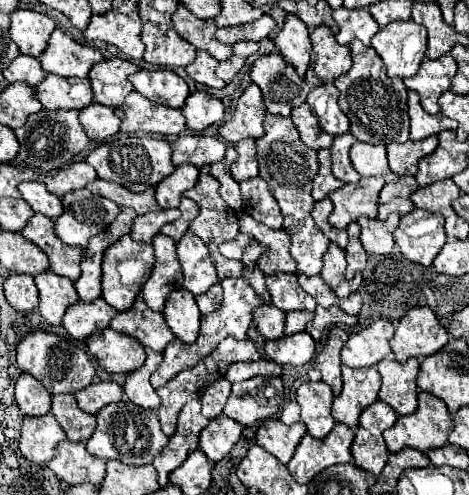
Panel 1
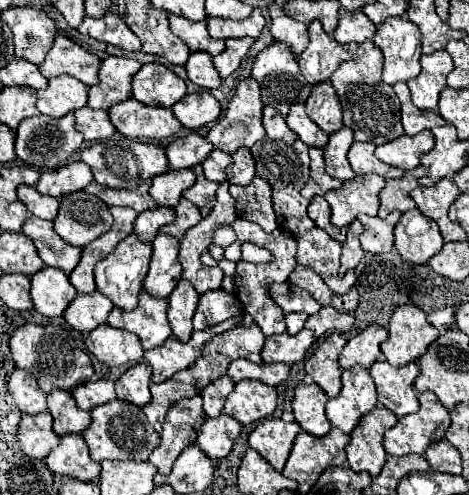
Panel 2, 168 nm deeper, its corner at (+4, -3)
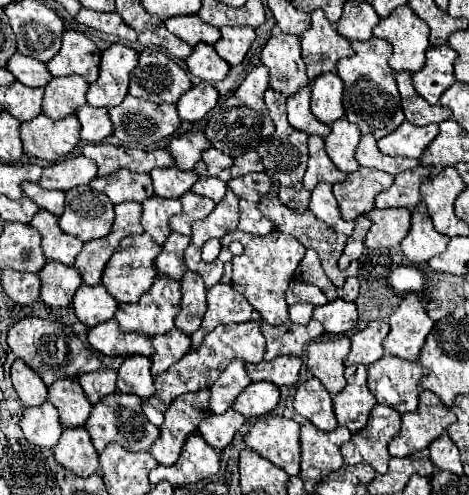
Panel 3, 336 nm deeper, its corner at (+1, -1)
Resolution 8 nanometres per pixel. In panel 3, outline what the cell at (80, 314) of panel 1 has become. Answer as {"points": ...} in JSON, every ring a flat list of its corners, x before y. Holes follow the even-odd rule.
{"points":[[82,284,74,294,72,308,84,326,94,328,114,318,114,312,118,310,118,302,106,292,102,284,100,286]]}

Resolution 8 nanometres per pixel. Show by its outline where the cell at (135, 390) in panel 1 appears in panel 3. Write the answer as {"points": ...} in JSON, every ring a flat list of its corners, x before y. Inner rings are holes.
{"points":[[128,356,118,370,118,390,136,394,142,400,150,398,156,392,154,378,150,374,150,358]]}

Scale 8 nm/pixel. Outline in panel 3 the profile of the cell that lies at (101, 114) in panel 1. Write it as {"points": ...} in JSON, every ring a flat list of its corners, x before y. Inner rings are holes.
{"points":[[84,104,76,110,76,118,82,124,82,132,80,132,82,140,100,142,114,134,114,126,112,126,112,120,108,118,106,108,94,108,90,104]]}

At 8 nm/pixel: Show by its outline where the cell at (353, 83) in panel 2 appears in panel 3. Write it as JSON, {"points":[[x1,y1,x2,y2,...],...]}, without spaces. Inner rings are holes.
{"points":[[370,38,366,42,352,40,354,56,342,58,336,64,336,72,344,82,344,110,348,122,356,124,362,134,372,134,376,140,392,134,402,122,404,112,400,106,400,94,396,88,394,74,388,66,390,46,380,38]]}

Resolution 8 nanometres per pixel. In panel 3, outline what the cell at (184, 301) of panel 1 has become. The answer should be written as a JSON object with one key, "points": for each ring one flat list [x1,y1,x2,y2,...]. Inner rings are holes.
{"points":[[188,270,180,280,180,292,182,292,182,310,176,316,176,328,190,336,200,328,202,316,206,312,206,286,196,272]]}

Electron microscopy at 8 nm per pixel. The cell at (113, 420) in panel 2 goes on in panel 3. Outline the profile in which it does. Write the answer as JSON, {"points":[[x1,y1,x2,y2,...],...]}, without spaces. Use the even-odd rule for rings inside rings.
{"points":[[114,392,114,394,102,398,92,408,92,414,86,422,86,430,90,432,92,444,98,454,102,454,104,448,114,442,120,444,128,452,148,452,160,436,160,430,154,424,150,424,146,414,142,412,142,400,134,394,122,394,122,392]]}

